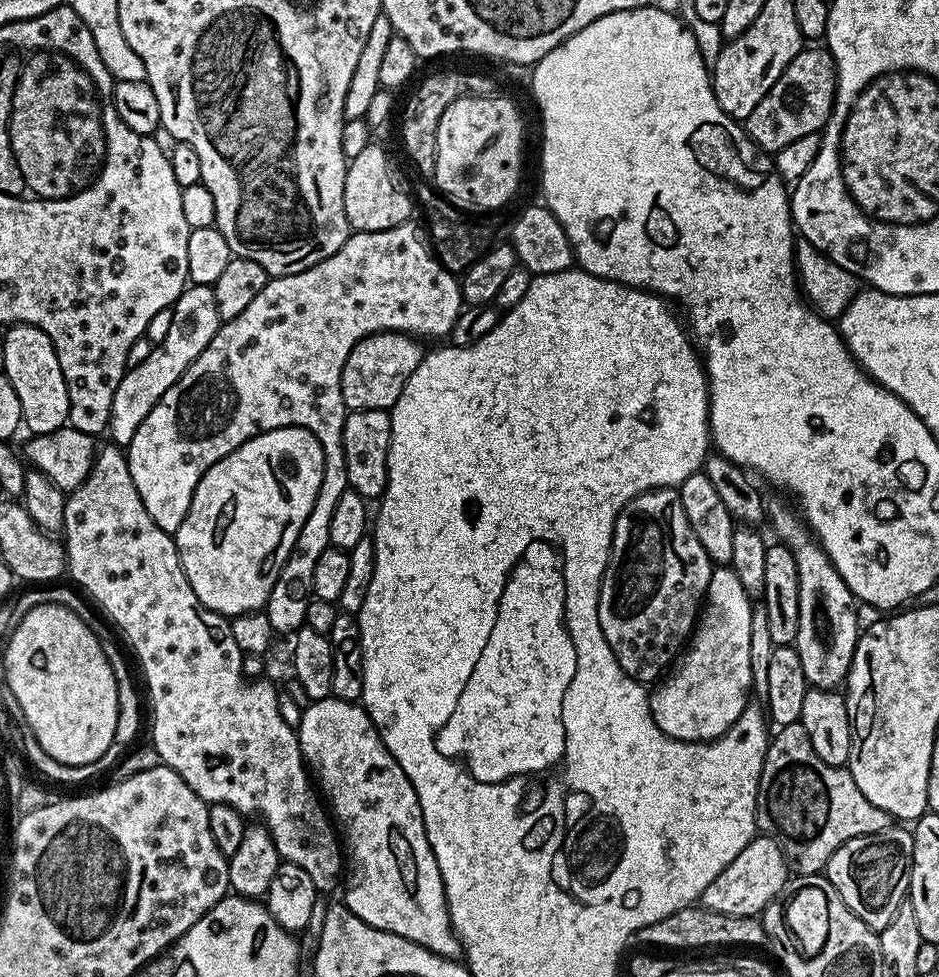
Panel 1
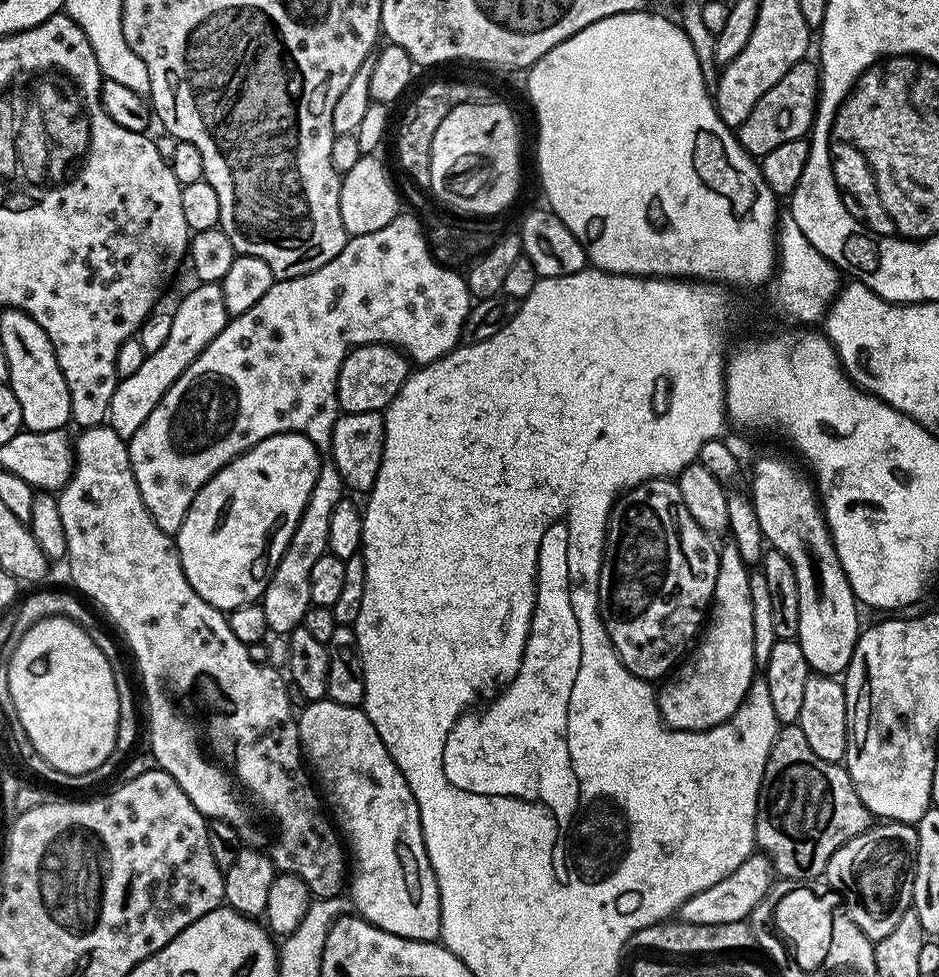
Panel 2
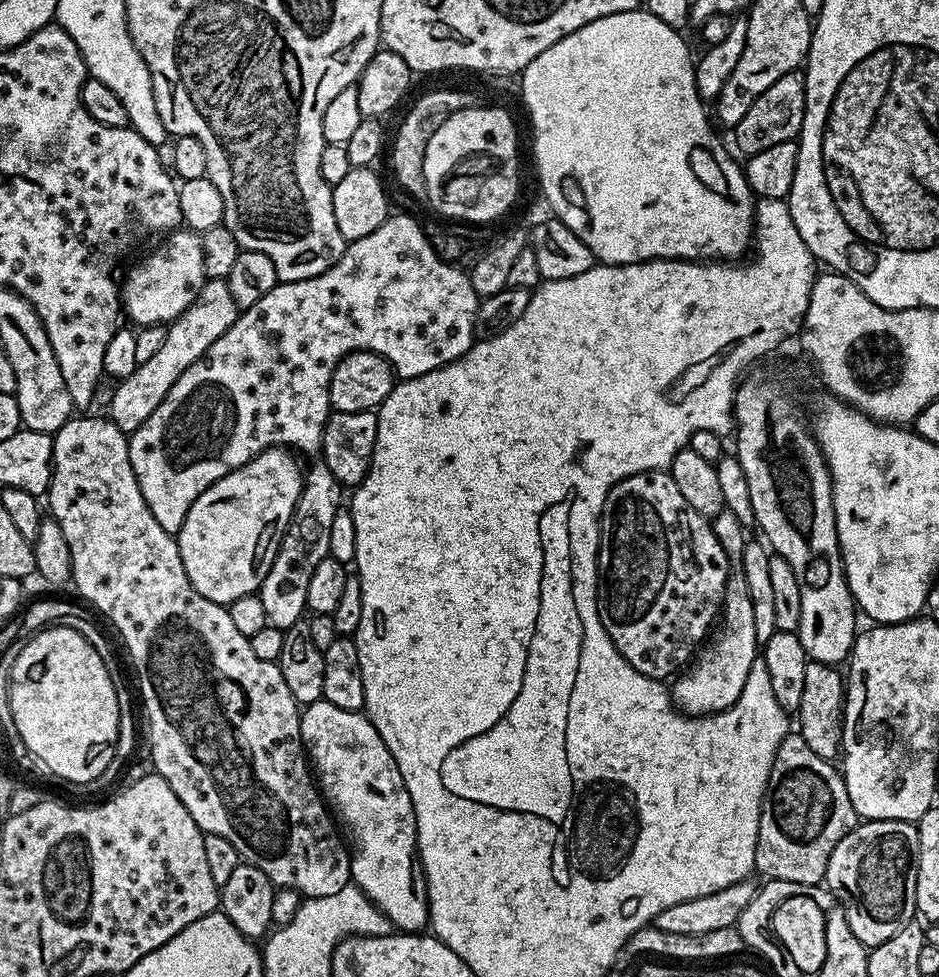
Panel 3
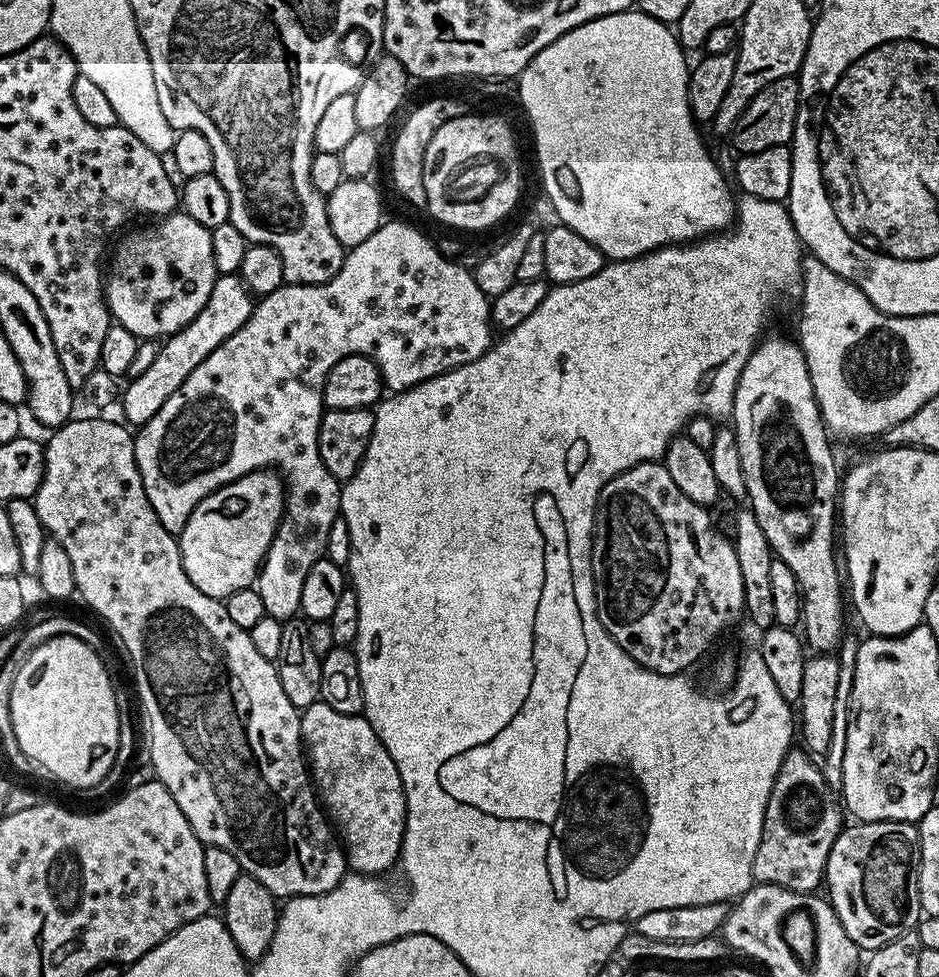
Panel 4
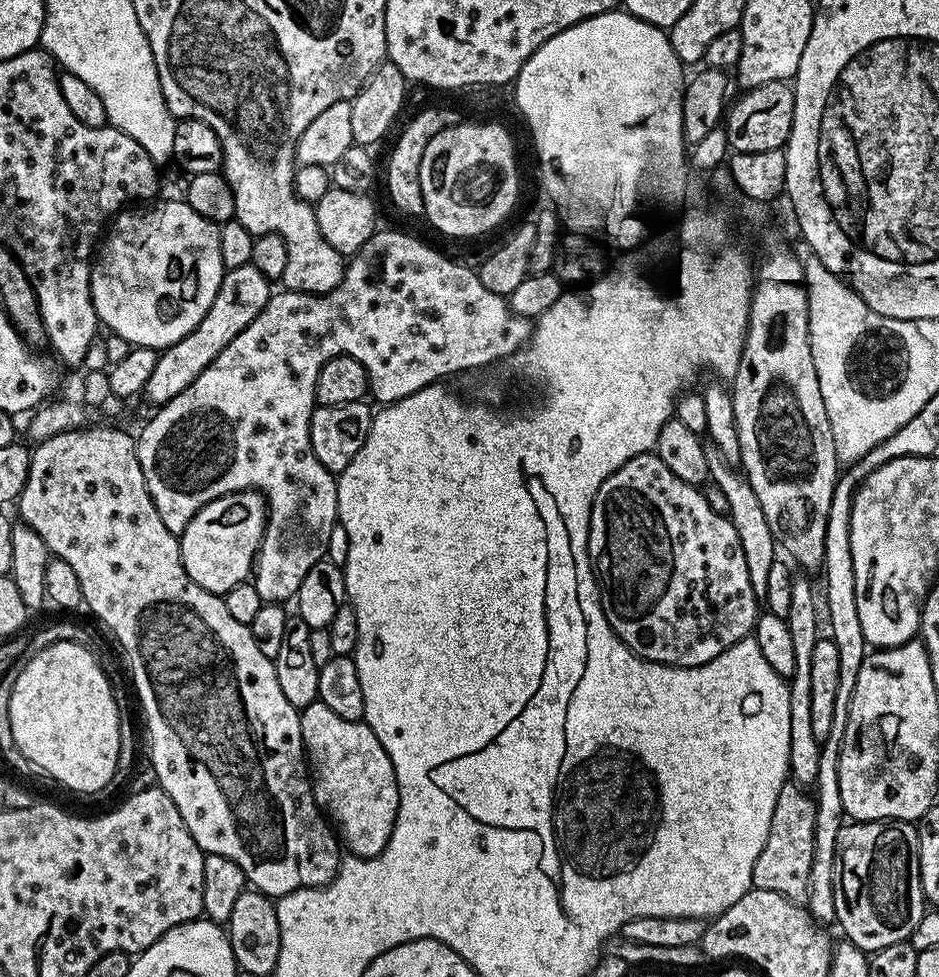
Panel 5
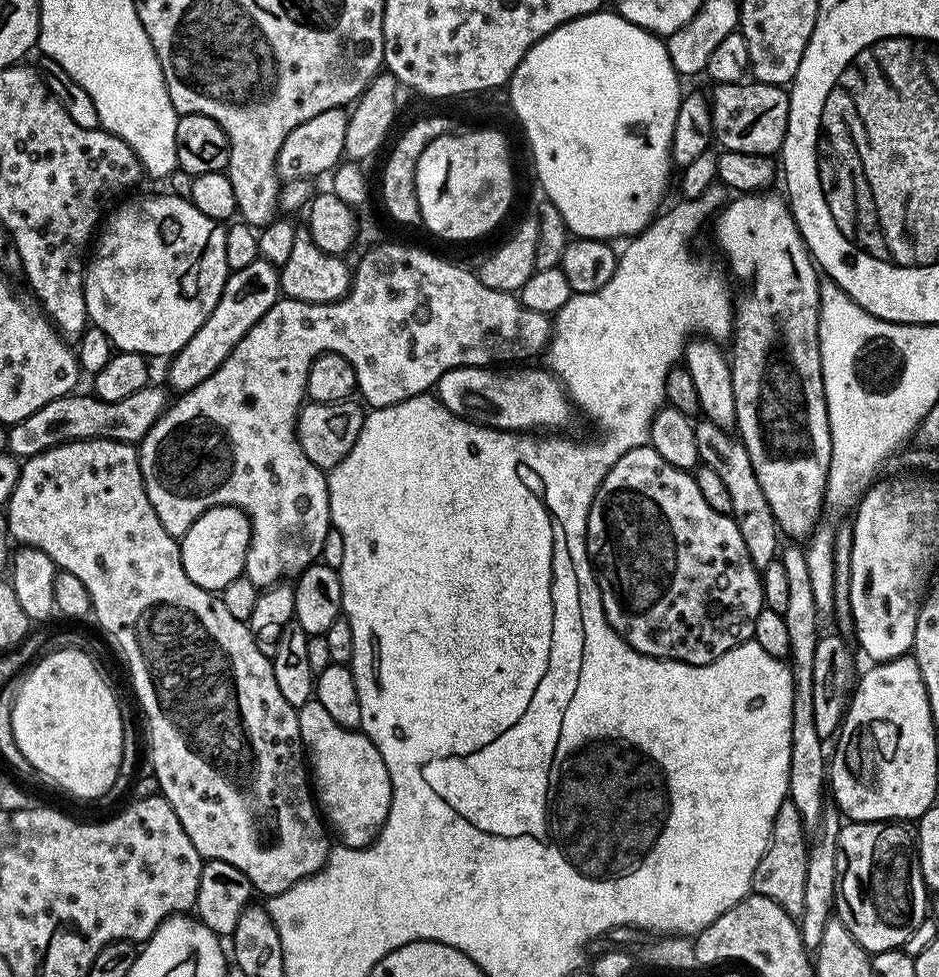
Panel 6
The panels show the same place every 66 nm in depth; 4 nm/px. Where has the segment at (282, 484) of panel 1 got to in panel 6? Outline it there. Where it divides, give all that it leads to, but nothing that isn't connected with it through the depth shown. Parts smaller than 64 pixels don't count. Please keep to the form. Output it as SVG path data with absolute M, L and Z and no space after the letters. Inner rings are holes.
M214 506L206 510L186 530L179 541L182 566L198 586L213 594L223 592L234 578L244 575L244 564L248 560L248 547L252 537L252 523L248 513L234 506Z

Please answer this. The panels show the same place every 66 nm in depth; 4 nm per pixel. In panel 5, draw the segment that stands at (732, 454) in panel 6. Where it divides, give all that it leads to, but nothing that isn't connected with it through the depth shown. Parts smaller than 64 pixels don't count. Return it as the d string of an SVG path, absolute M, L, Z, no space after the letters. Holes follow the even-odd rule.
M706 447L706 462L711 483L720 487L720 492L728 503L726 515L731 520L734 530L738 530L738 542L742 542L742 554L746 557L746 571L750 573L750 586L756 597L762 598L766 594L766 582L770 578L770 566L774 566L778 559L778 545L774 534L770 534L770 526L766 526L766 514L762 514L758 494L754 494L747 479L733 465L720 457L716 447Z

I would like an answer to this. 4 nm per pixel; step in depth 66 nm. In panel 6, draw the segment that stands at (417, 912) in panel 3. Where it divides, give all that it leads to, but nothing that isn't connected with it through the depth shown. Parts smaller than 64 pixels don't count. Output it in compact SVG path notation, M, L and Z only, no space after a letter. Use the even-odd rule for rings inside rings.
M314 698L298 709L296 717L310 780L314 785L314 799L323 819L335 835L336 832L340 835L345 849L368 847L386 822L392 801L390 770L386 770L378 746L374 746L363 732L338 726L338 722L322 710L322 702Z

